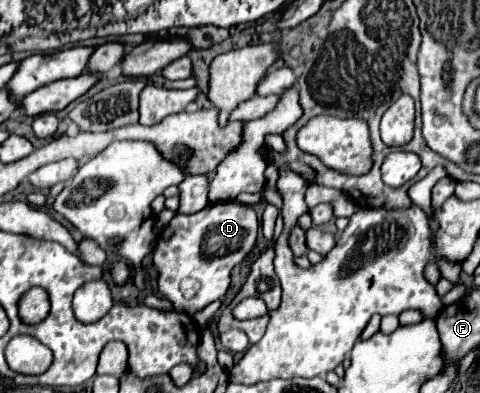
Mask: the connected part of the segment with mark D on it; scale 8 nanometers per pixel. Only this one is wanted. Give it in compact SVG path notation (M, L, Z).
M237 200L211 204L205 210L185 216L177 212L169 226L161 232L153 250L153 266L157 268L157 290L169 300L177 312L195 314L209 302L225 296L229 288L229 276L235 264L239 264L253 248L259 222L251 206Z

